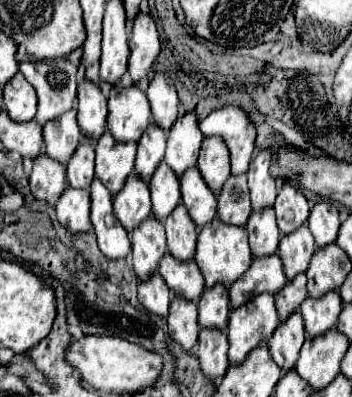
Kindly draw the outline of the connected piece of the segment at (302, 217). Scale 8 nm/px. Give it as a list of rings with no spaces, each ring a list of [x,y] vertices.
[[[291,182],[283,184],[283,188],[277,194],[277,200],[273,204],[273,210],[277,214],[277,226],[283,236],[287,236],[287,234],[295,232],[299,226],[303,226],[309,216],[307,198]]]

